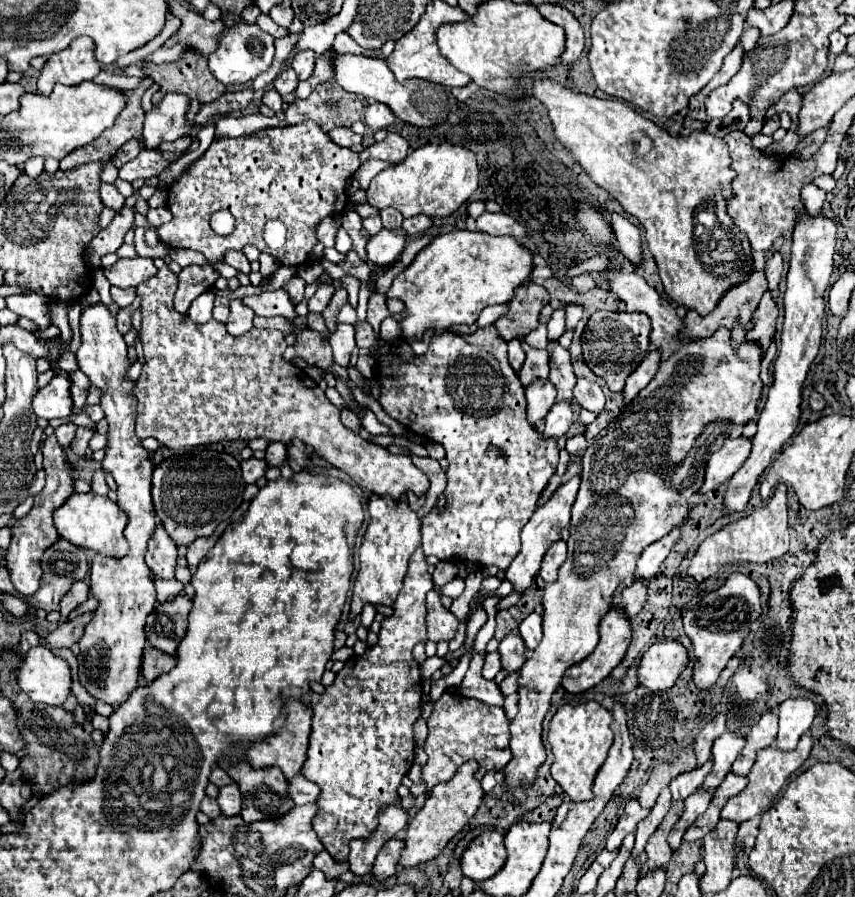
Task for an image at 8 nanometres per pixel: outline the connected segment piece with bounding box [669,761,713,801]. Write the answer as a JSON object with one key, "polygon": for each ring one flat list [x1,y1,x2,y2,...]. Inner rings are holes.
{"polygon":[[707,761,705,765,689,771,689,773,681,773,677,775,671,783,669,783,669,789,673,793,673,799,687,799,691,793,695,793,699,789,699,785,703,783,703,779,709,775,713,767,713,761]]}

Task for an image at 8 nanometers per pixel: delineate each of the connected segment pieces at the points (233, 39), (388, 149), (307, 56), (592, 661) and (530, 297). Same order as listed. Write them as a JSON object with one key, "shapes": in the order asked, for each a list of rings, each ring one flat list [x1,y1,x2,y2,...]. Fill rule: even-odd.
{"shapes":[[[229,13,223,15,221,21,225,23,225,31,217,37,217,49,209,55,209,71,223,83,223,85,247,85,251,83,259,73,267,71,273,55,275,55,275,45,273,37,259,29,259,25,249,25,241,19,241,15]],[[387,133,385,141,363,149,359,153,359,159,361,159,361,163,365,163,367,159,381,159,381,161,389,161,389,163,401,163,407,157,407,153,409,153,409,143,399,133]],[[299,51,295,57,293,57,293,63,291,63,293,71,297,73,297,77,301,81,309,79,311,73,313,73,313,67,315,67,315,53,313,51]],[[611,609,599,623,599,645,595,647,595,651,587,659,583,659,581,663,577,663,577,665,573,665,565,671,563,683,561,683,563,689,567,693,583,693,583,691,591,689,593,685,601,683,613,671,613,667,617,667,621,663,629,643,631,643,631,623,629,623,629,619,625,617,623,611]],[[527,283,515,291,515,297,509,301,509,313,497,319,493,325,497,333,505,339,517,339,519,335,527,335,531,329,539,325,539,311,549,303,549,293,537,285]]]}

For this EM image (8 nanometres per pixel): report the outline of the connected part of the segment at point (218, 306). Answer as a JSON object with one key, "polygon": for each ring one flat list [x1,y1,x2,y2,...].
{"polygon":[[217,295,215,307,213,307,213,319,227,323,227,317,229,317,229,299,223,295]]}

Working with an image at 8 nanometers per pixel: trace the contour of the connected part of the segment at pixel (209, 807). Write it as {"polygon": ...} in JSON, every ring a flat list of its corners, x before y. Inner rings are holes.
{"polygon":[[205,797,205,799,201,801,201,811,203,811,209,819,215,819,215,817,219,817,219,815,221,815,217,801,215,801,215,799,211,799,211,797]]}

